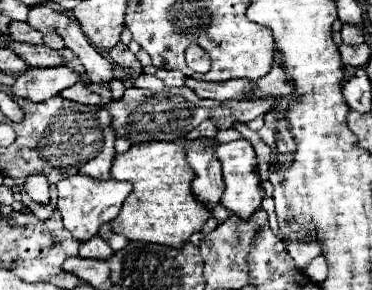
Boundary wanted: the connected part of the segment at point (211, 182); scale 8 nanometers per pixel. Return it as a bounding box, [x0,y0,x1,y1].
[186,140,224,208]

